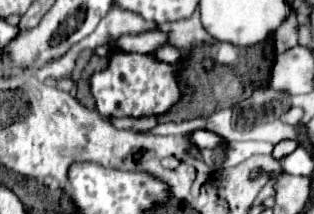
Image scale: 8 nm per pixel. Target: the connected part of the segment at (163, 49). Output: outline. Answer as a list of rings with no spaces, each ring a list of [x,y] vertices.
[[[160,46],[152,52],[152,56],[158,60],[158,62],[168,62],[168,64],[174,64],[176,60],[180,60],[182,52],[178,48],[172,48],[172,46]]]

